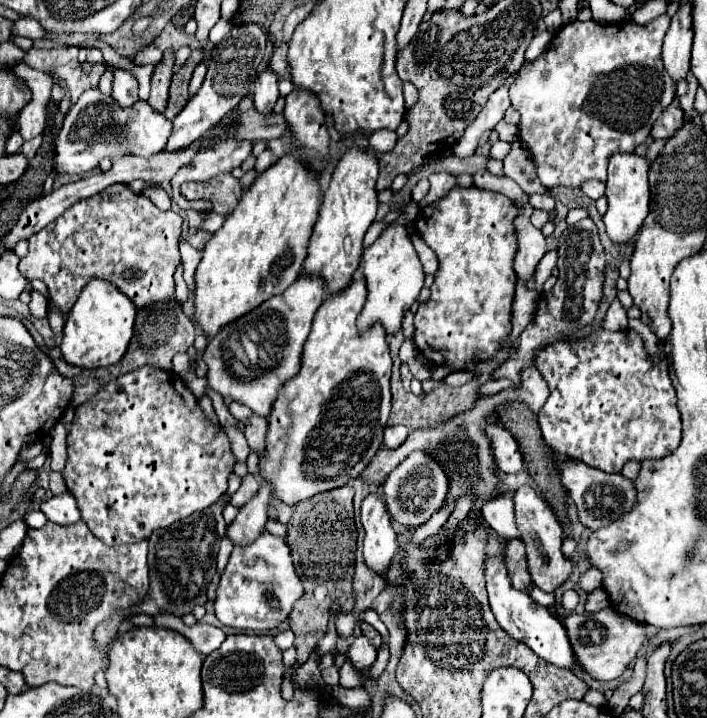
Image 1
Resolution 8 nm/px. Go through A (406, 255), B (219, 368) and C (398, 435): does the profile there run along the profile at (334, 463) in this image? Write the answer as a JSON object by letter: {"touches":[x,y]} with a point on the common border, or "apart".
{"A":{"touches":[360,312]},"B":{"touches":[301,356]},"C":{"touches":[382,434]}}

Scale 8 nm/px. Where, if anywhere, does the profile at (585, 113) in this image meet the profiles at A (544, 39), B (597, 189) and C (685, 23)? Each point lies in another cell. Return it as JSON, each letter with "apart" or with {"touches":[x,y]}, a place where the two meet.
{"A":{"touches":[542,53]},"B":{"touches":[590,179]},"C":{"touches":[662,57]}}

